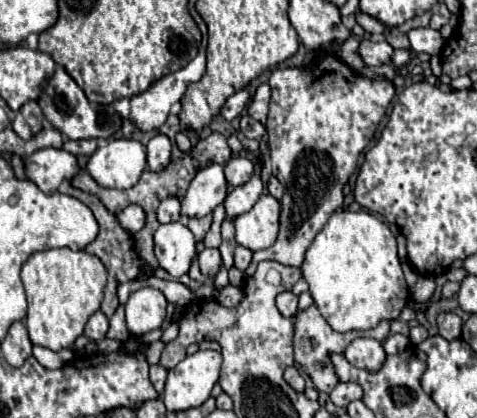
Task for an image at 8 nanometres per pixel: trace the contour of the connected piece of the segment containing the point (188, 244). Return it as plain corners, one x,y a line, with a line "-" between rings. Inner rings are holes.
185,223
159,225
155,231
155,257
159,265
175,279
185,275
195,259
195,239

